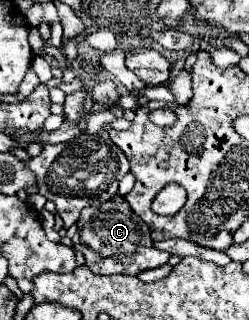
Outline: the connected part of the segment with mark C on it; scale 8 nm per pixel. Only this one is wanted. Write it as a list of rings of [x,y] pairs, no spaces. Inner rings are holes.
[[[116,195],[114,199],[106,201],[104,209],[86,207],[76,225],[78,233],[72,237],[74,249],[78,249],[84,255],[86,267],[98,275],[138,275],[140,271],[160,267],[170,259],[170,253],[158,251],[154,247],[146,223],[142,223],[142,219],[132,211],[132,207],[126,203],[122,195]]]

